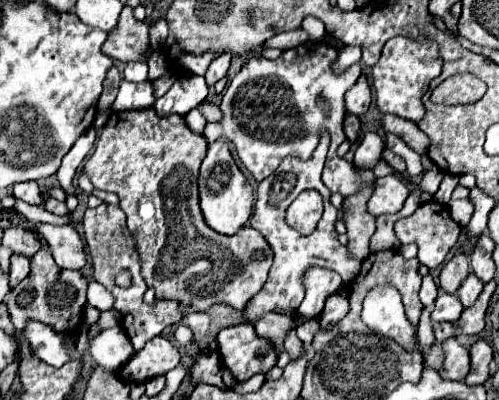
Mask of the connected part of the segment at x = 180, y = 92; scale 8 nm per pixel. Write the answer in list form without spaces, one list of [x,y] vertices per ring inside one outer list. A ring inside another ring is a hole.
[[[185,74],[175,80],[175,84],[167,90],[165,96],[155,100],[153,110],[159,116],[169,116],[169,114],[185,116],[193,108],[197,108],[205,98],[207,98],[205,78],[195,74]]]

